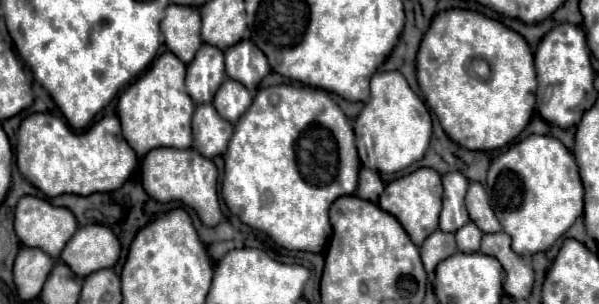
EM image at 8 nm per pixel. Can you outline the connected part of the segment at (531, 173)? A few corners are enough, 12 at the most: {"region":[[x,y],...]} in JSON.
{"region":[[531,134],[487,174],[491,208],[521,256],[583,214],[573,154]]}

